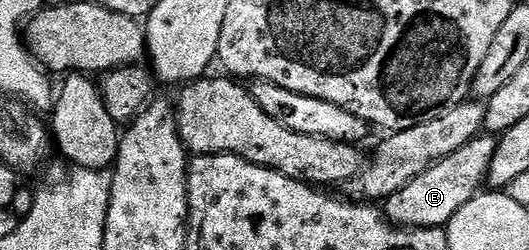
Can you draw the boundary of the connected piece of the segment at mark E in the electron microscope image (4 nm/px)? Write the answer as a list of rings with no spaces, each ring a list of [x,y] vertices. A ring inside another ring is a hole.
[[[482,133],[467,145],[463,145],[463,149],[451,153],[451,157],[447,157],[443,161],[431,165],[431,169],[419,173],[419,177],[415,177],[415,181],[407,181],[407,185],[403,185],[403,189],[399,189],[399,193],[391,193],[391,197],[384,200],[383,210],[386,219],[394,227],[444,228],[451,221],[451,217],[455,217],[455,213],[459,213],[459,209],[463,209],[463,205],[467,205],[467,201],[471,201],[486,186],[491,169],[491,157],[495,157],[497,142],[498,140],[494,136]]]

